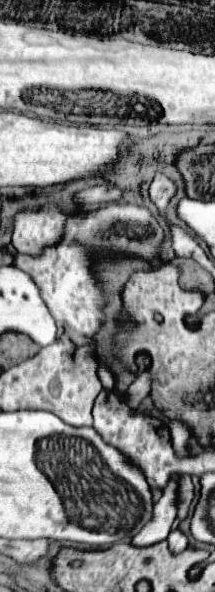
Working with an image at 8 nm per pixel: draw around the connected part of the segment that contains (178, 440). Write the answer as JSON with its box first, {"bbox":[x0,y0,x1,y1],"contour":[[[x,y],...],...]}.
{"bbox":[168,422,190,456],"contour":[[[169,422],[168,426],[172,444],[174,444],[176,452],[182,454],[182,456],[186,456],[186,454],[188,454],[188,452],[186,452],[186,442],[188,442],[188,438],[190,438],[190,428],[186,428],[182,422]]]}

